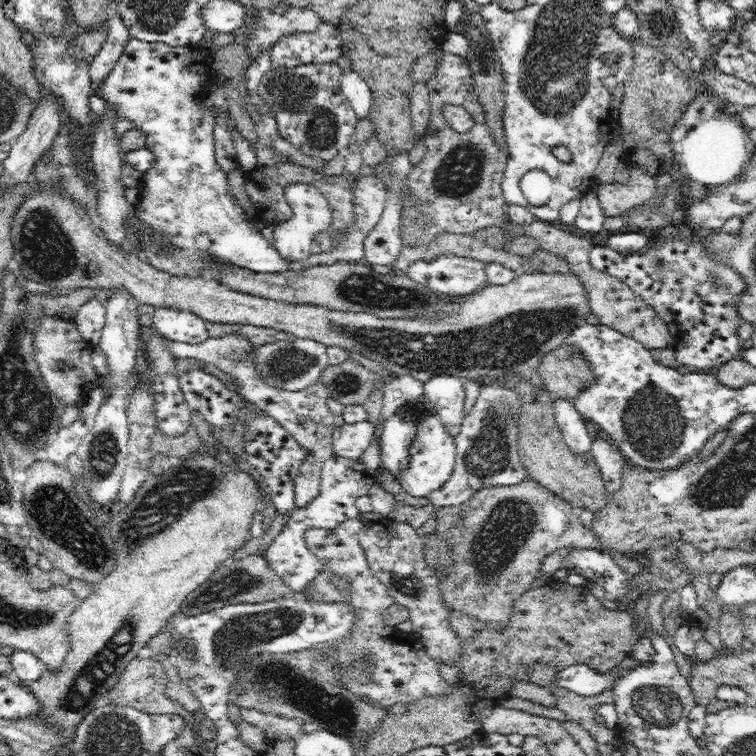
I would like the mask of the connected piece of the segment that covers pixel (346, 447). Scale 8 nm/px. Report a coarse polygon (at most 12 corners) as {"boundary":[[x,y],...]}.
{"boundary":[[344,423],[333,432],[334,455],[359,460],[376,426]]}

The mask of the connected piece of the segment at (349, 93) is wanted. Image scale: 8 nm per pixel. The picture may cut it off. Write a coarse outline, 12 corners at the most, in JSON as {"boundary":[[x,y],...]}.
{"boundary":[[353,70],[342,72],[342,92],[358,118],[373,104],[368,83]]}

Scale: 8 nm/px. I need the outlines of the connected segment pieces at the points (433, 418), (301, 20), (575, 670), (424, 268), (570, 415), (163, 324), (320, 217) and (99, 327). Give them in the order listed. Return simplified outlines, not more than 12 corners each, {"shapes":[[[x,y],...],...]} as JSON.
{"shapes":[[[405,403],[416,427],[410,460],[393,477],[411,496],[442,486],[455,465],[455,439],[438,415]],[[274,6],[249,20],[248,62],[282,36],[314,32],[322,19],[310,7]],[[628,659],[609,674],[576,664],[562,670],[555,686],[579,696],[613,690],[618,676],[639,662]],[[436,253],[406,274],[457,298],[490,285],[485,263]],[[554,398],[553,409],[566,445],[584,456],[592,436],[573,400]],[[156,307],[153,327],[174,342],[200,344],[206,321]],[[308,183],[285,191],[292,218],[274,229],[284,260],[306,262],[332,225],[328,202]],[[88,300],[72,321],[98,346],[106,322],[104,303]]]}

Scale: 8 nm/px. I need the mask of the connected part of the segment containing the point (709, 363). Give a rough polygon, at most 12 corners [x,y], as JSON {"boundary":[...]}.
{"boundary":[[708,232],[624,255],[593,246],[671,334],[678,369],[739,357],[746,283],[708,257]]}

